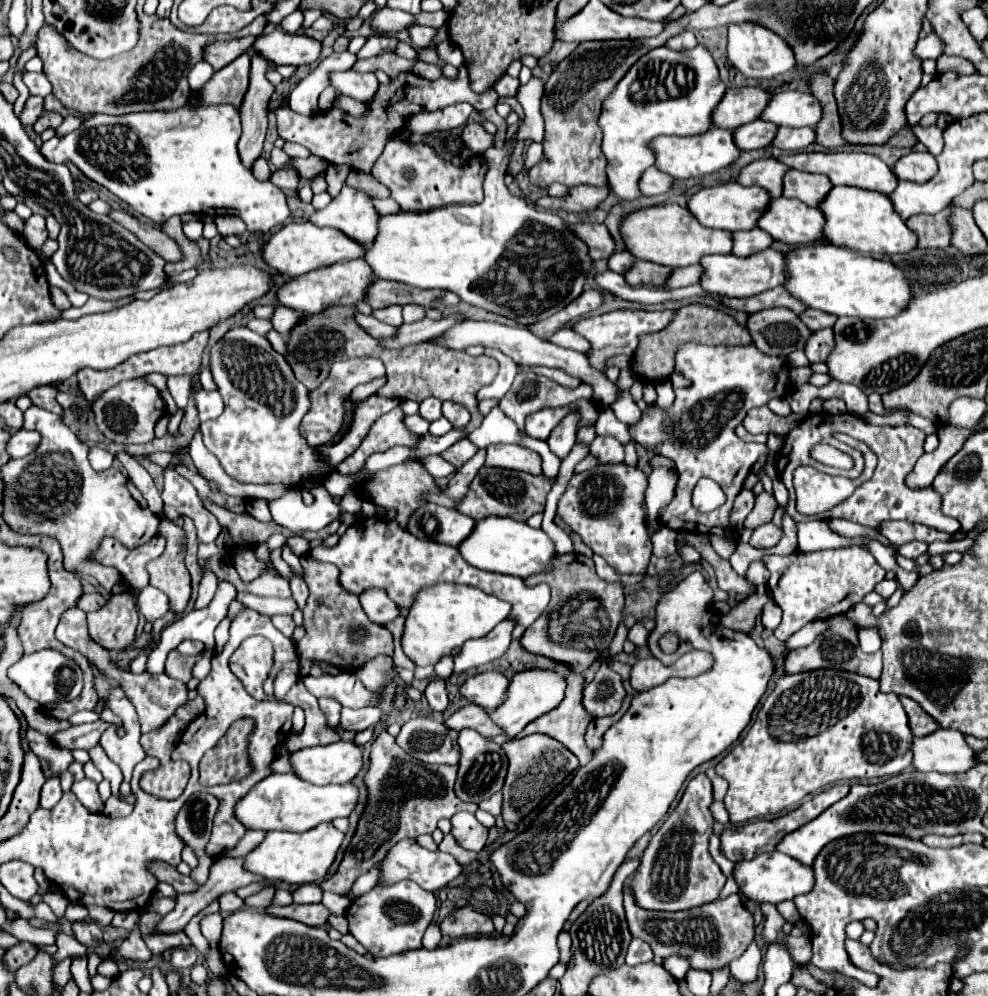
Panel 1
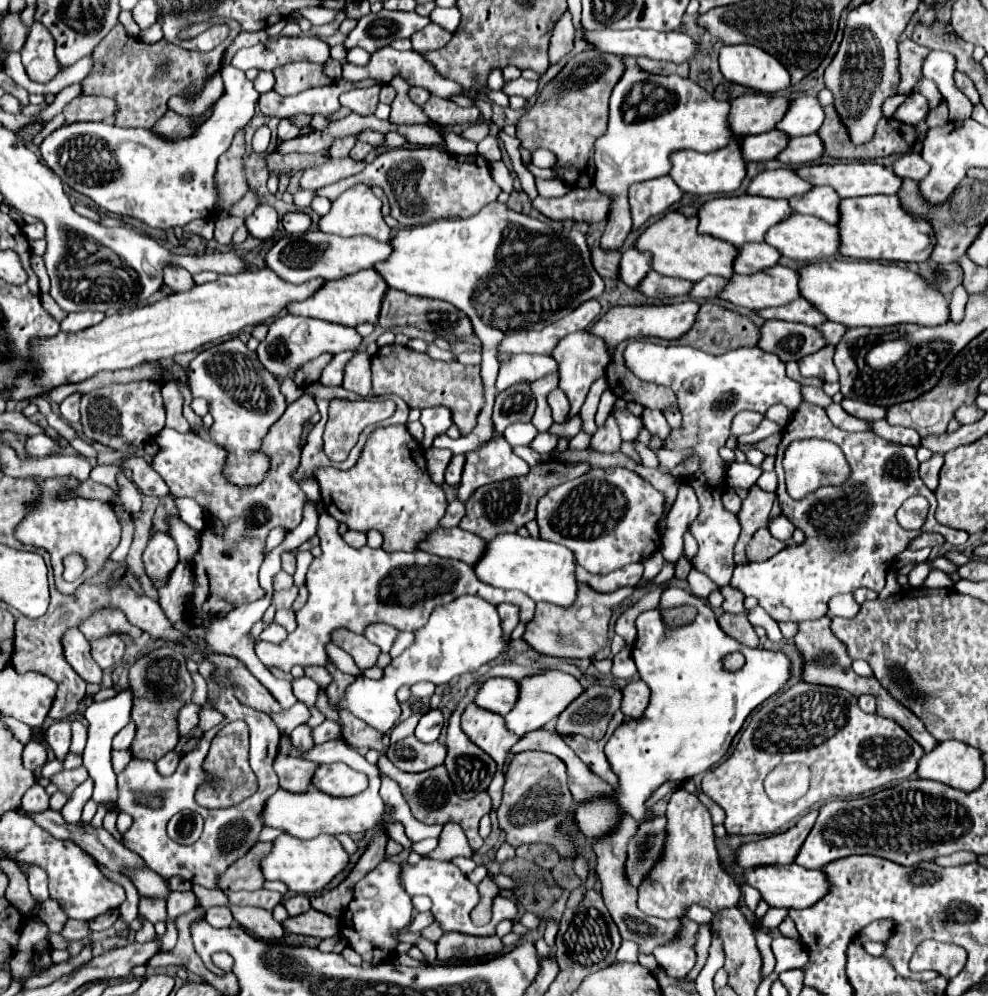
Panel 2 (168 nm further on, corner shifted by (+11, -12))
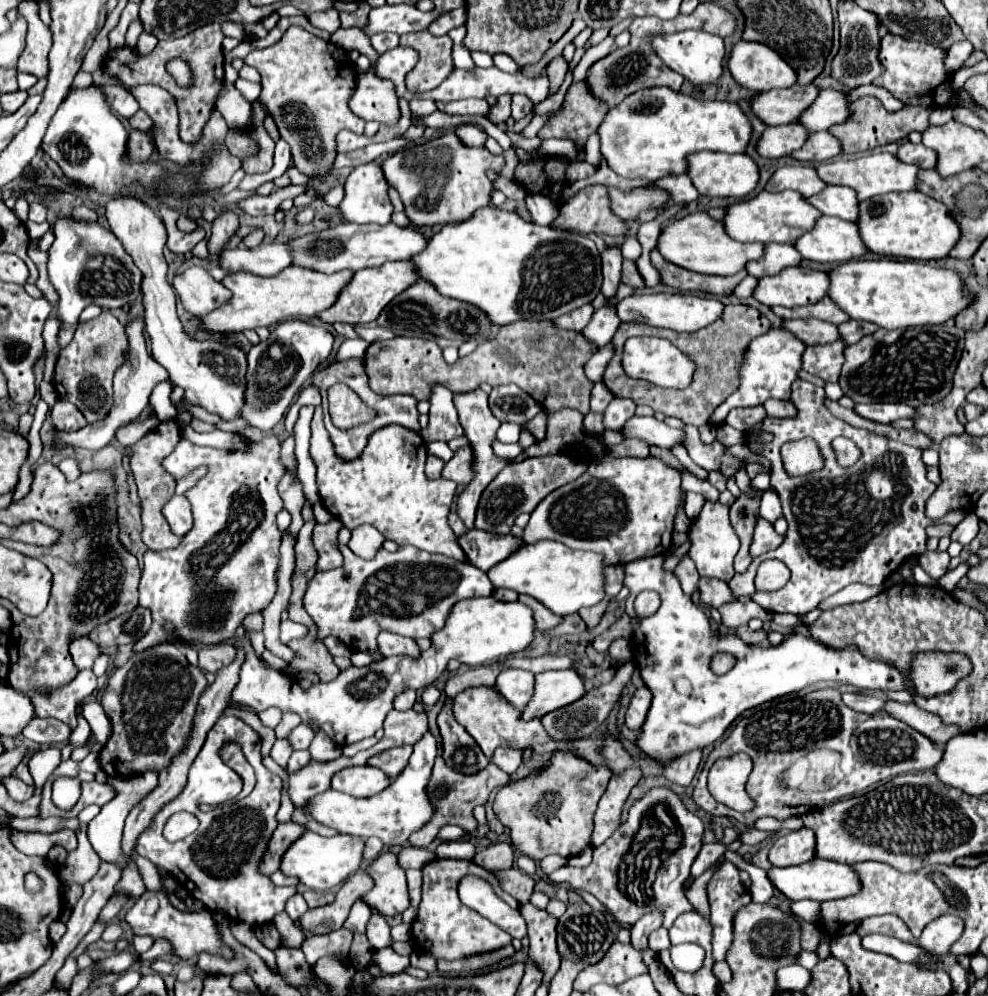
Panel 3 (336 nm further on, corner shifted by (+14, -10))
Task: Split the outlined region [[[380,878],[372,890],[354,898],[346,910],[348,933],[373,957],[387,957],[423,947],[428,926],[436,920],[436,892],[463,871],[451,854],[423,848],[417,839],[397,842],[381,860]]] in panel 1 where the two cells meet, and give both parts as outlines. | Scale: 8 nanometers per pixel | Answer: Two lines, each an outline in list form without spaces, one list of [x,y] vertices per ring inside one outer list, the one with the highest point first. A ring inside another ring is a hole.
[[[417,839],[400,840],[389,849],[386,857],[381,861],[380,878],[378,878],[377,885],[382,887],[394,885],[401,880],[411,880],[412,883],[426,891],[437,892],[439,889],[446,888],[446,885],[463,871],[463,866],[451,854],[439,851],[431,852],[423,848]]]
[[[401,880],[387,887],[375,885],[366,894],[354,898],[343,916],[348,920],[348,933],[364,946],[369,955],[373,957],[387,957],[423,947],[424,934],[428,926],[436,920],[437,907],[436,892],[426,891],[417,886],[417,884],[412,883],[411,880]]]

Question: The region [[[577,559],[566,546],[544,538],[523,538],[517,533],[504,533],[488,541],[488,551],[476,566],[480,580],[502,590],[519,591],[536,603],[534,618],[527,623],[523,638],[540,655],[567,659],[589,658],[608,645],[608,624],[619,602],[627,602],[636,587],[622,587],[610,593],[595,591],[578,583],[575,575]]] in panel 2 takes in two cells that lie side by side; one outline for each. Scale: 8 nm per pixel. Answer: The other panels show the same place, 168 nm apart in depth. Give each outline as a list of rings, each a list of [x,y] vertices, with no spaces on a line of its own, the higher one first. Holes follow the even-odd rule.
[[[504,533],[488,541],[488,551],[476,566],[472,566],[480,580],[502,590],[519,591],[535,603],[545,602],[570,608],[576,603],[578,578],[575,575],[577,559],[566,546],[544,538],[523,538],[517,533]]]
[[[578,583],[576,603],[573,603],[573,607],[562,608],[545,602],[536,603],[534,618],[527,623],[523,638],[540,655],[561,657],[563,661],[589,658],[608,645],[608,624],[612,611],[616,606],[622,605],[619,602],[627,602],[635,589],[637,588],[626,586],[610,593],[602,593],[595,591],[592,586]]]

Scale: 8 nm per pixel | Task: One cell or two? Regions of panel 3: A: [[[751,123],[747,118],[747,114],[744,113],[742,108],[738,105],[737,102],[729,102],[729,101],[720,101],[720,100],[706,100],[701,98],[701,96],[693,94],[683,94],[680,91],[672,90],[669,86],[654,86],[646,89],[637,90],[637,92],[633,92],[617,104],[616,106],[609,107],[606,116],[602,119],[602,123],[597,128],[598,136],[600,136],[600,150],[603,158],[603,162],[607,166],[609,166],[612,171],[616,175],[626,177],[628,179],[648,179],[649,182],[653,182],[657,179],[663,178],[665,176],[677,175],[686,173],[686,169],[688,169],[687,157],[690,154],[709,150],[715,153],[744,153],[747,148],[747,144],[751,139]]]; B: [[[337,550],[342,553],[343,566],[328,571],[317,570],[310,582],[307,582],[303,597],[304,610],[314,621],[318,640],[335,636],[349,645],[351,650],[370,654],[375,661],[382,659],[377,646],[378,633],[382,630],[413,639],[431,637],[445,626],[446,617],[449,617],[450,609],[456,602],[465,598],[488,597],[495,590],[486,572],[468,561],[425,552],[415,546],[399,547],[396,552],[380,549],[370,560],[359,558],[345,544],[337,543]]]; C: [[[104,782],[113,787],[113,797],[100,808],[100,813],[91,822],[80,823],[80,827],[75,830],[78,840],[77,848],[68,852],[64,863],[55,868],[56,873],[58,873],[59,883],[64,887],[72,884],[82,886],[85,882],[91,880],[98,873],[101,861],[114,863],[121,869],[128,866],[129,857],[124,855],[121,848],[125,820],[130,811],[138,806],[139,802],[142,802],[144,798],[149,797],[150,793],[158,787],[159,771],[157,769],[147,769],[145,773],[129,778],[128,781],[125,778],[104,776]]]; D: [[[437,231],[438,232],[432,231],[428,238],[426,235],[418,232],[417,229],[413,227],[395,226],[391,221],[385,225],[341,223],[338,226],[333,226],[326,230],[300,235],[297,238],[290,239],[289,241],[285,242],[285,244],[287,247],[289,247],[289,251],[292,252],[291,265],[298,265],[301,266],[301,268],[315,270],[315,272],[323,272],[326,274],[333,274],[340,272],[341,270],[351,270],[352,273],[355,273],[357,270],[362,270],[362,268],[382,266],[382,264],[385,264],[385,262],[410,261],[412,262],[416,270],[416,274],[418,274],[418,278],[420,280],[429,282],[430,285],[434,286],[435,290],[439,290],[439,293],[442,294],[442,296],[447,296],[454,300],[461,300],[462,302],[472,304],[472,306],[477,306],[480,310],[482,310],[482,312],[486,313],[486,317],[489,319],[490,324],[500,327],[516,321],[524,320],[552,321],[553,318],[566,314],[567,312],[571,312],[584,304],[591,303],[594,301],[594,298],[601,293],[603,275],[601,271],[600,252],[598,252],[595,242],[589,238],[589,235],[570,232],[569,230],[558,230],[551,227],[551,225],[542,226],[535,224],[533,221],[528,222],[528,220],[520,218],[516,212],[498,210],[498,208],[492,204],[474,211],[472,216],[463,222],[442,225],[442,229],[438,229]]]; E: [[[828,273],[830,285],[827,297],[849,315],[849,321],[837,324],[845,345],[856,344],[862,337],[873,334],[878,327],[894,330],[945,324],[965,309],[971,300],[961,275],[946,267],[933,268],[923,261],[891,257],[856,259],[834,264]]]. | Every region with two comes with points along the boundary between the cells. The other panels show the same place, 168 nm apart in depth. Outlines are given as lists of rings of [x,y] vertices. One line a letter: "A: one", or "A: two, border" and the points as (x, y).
A: one
B: one
C: two, border (87, 823), (87, 840), (101, 860)
D: two, border (428, 238), (424, 247), (409, 260)
E: two, border (849, 319), (862, 319), (875, 323), (878, 326)

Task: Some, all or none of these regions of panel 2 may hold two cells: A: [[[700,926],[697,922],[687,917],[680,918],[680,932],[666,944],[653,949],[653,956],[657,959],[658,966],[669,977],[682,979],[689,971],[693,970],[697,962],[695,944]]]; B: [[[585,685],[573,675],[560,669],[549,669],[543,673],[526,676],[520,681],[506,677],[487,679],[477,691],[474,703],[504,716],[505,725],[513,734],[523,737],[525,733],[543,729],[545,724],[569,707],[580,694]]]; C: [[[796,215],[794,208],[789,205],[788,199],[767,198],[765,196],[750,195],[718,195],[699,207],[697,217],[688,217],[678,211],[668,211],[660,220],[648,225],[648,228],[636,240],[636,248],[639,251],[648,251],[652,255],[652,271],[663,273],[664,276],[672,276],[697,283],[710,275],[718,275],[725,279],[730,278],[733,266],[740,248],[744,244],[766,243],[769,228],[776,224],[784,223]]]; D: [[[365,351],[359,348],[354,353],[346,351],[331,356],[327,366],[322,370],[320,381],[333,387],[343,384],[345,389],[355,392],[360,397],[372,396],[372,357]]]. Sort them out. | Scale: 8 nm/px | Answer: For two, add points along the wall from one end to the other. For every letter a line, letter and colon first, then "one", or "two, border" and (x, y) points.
A: one
B: two, border (518, 681), (517, 699), (504, 716)
C: two, border (697, 216), (697, 227), (702, 232), (724, 239), (739, 249)
D: two, border (354, 353), (344, 366), (342, 383)

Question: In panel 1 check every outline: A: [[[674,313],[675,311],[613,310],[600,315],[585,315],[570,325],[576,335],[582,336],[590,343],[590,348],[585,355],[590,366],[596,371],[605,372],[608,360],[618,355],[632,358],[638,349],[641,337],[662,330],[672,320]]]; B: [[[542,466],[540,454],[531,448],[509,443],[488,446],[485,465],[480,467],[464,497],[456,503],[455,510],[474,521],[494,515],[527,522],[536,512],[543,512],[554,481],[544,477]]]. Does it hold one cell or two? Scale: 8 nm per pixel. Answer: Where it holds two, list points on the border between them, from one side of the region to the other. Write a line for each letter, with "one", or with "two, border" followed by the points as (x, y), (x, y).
A: one
B: two, border (484, 465), (518, 469), (534, 475), (541, 474)

